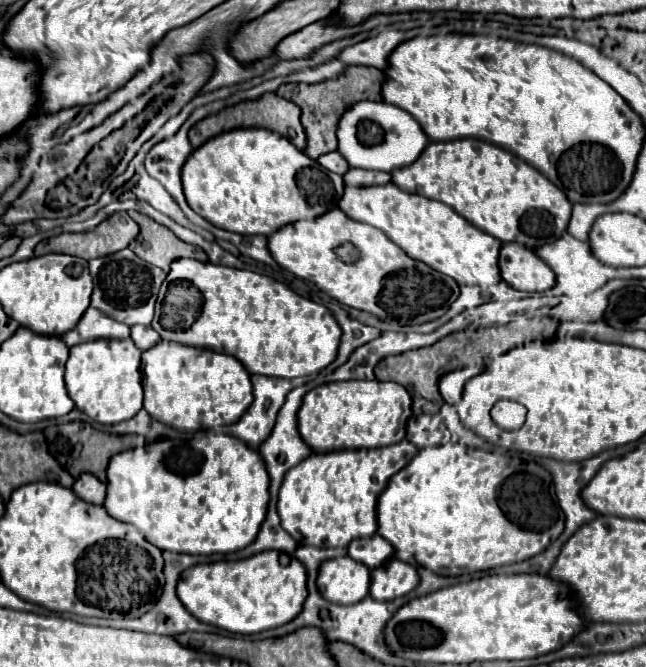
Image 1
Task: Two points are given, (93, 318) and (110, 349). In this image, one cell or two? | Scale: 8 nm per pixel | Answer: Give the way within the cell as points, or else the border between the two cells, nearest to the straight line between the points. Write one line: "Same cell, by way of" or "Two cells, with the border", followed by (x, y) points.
Two cells, with the border (70, 347), (96, 339), (125, 339), (130, 337)

